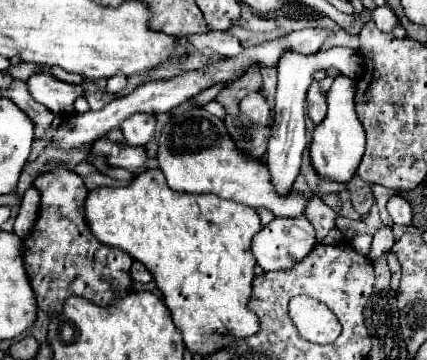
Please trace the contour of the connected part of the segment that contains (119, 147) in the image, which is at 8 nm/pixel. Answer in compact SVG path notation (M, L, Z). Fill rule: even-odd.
M96 141L92 145L94 155L106 155L108 163L114 167L124 167L128 171L140 169L148 161L146 147L132 147L126 143L112 143L112 141Z

